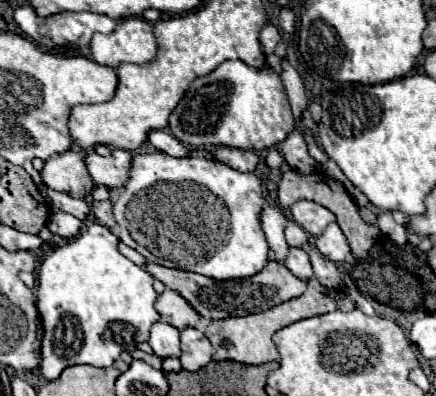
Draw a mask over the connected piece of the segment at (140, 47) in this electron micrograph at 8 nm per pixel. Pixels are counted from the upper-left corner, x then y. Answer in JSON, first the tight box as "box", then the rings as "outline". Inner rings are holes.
{"box":[91,17,157,69],"outline":[[[127,17],[113,33],[95,33],[91,53],[97,63],[111,69],[117,69],[121,63],[149,63],[157,53],[153,25],[143,17]]]}

